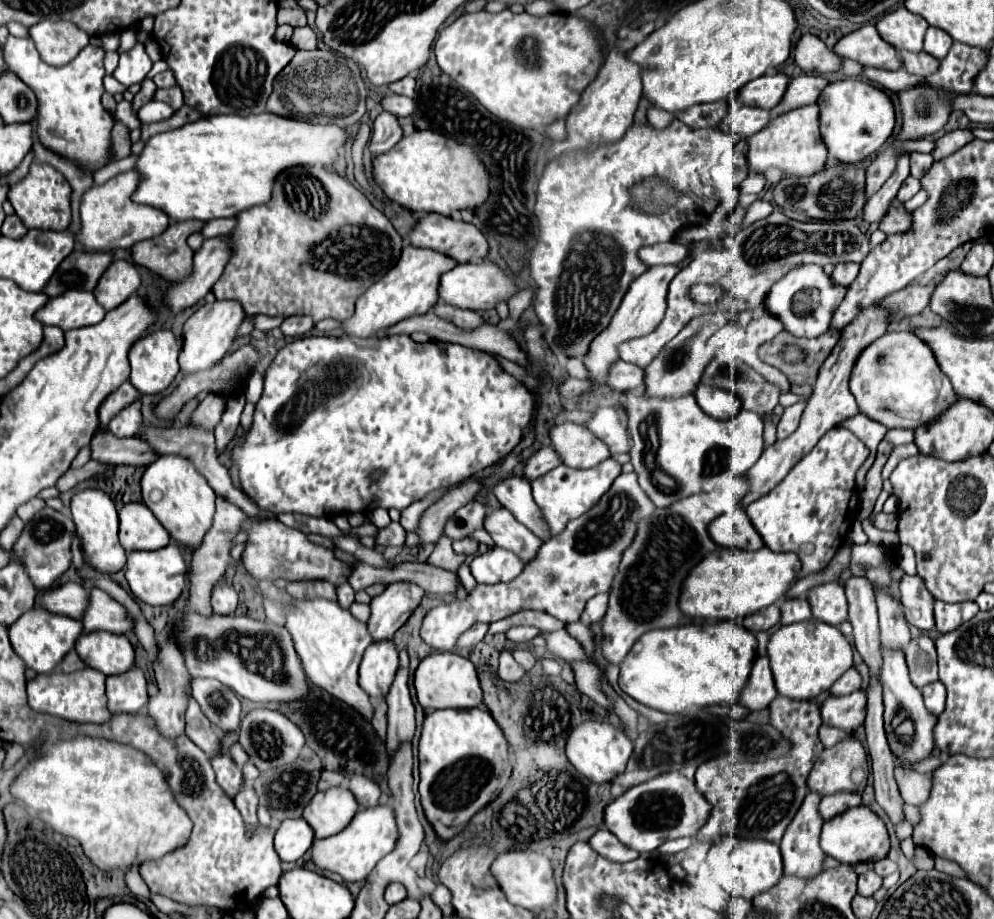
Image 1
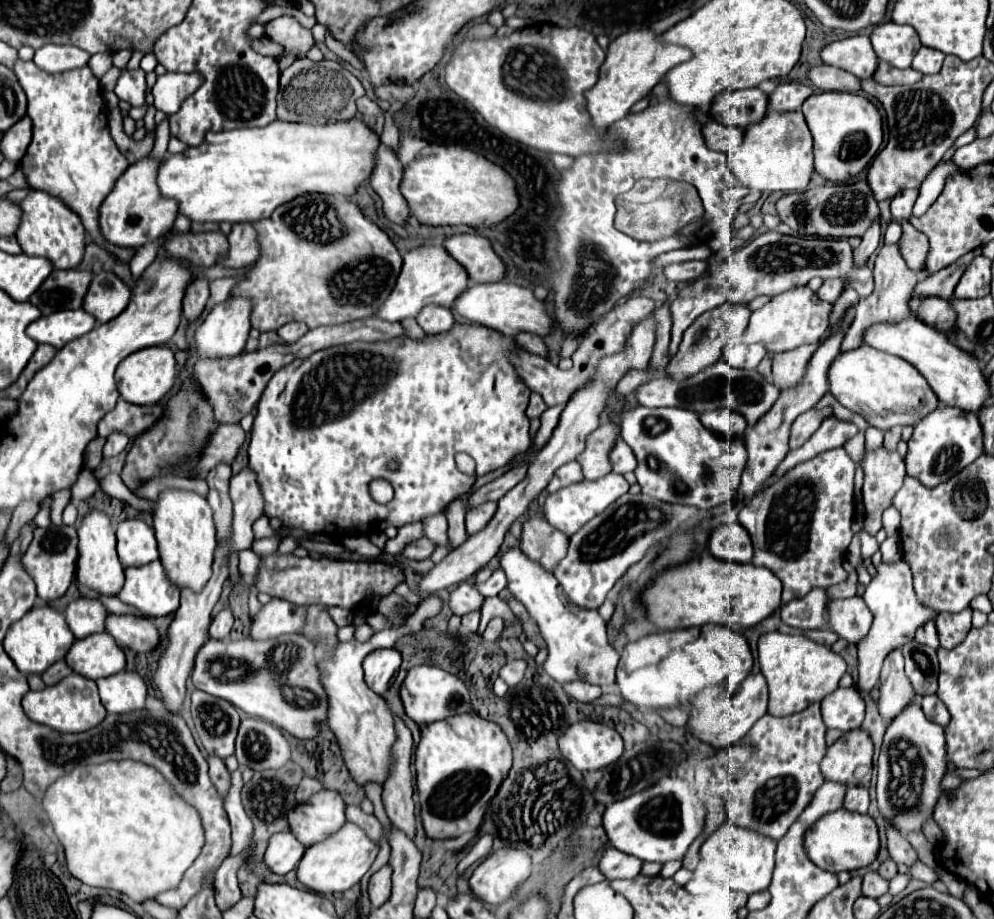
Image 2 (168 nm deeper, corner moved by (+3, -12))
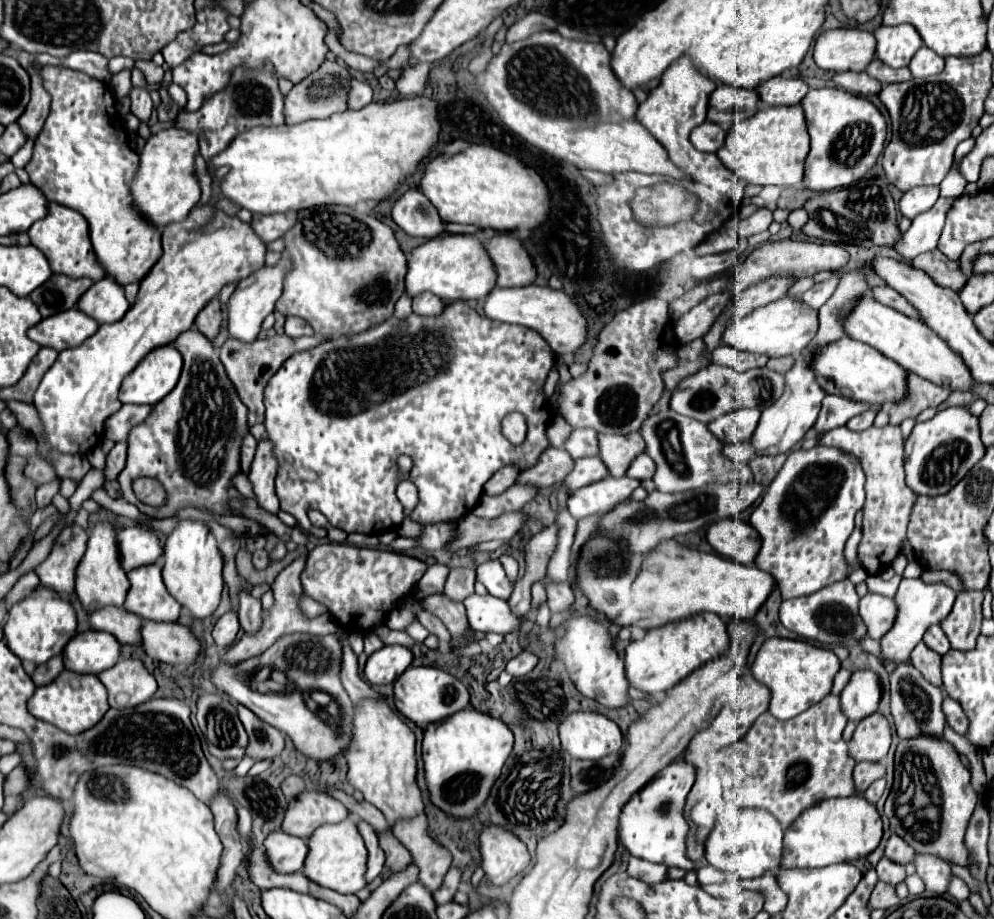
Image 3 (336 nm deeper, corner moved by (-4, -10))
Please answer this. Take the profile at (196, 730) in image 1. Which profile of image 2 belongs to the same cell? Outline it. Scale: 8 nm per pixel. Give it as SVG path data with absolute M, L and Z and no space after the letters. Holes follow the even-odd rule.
M213 754L207 756L207 764L209 764L209 776L215 784L215 788L219 790L219 794L223 796L223 792L227 790L227 780L229 780L229 770L225 766L225 762Z

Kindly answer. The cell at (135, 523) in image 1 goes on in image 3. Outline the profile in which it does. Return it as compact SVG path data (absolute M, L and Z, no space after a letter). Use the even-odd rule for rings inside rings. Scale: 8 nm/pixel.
M130 526L120 530L118 548L120 548L120 562L124 572L130 572L138 566L154 564L162 556L158 536L152 530L140 526Z

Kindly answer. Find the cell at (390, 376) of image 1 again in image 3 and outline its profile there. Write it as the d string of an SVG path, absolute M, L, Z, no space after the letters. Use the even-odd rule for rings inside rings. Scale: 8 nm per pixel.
M452 302L446 304L440 316L408 316L404 320L400 318L388 318L386 322L354 334L354 336L338 336L338 338L330 338L320 342L318 346L304 350L304 352L296 352L290 360L286 360L282 364L282 368L270 378L266 390L264 390L264 406L266 406L266 430L268 430L268 438L274 442L274 454L280 462L278 466L278 476L276 476L276 496L280 498L280 510L292 514L298 522L298 526L308 532L314 534L316 538L324 538L326 530L324 528L316 528L310 524L308 520L308 508L316 508L320 510L328 522L336 528L350 532L360 532L360 534L374 534L378 530L378 534L398 528L404 520L402 516L402 504L396 498L396 484L402 480L410 480L416 484L418 488L418 496L420 502L414 508L414 512L410 514L412 520L420 522L420 524L436 524L436 522L458 522L460 518L466 516L466 512L472 512L472 508L478 504L480 496L482 496L482 486L484 482L500 468L508 466L510 462L520 470L528 470L532 468L540 454L550 446L548 436L546 436L546 428L552 420L552 414L548 410L546 404L546 396L544 394L544 382L548 378L550 368L554 366L556 354L552 352L552 348L548 346L548 342L534 330L526 328L526 326L514 326L514 324L504 324L504 322L496 322L490 320L486 316L480 316L476 310L472 310L466 302ZM510 412L520 412L524 414L526 422L528 422L528 440L524 440L520 446L510 444L504 434L502 434L502 418ZM398 456L410 456L412 458L412 470L410 472L400 472L398 470Z

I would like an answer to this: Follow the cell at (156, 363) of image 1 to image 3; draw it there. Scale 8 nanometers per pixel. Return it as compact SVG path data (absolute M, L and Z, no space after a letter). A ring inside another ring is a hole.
M172 346L152 350L142 362L124 378L120 388L122 404L156 404L172 392L180 378L182 356Z

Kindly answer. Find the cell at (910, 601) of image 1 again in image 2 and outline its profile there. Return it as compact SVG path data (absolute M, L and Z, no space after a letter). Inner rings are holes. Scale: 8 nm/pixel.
M929 620L923 626L919 626L919 630L915 632L915 640L919 644L927 644L931 648L939 648L939 640L937 640L937 630L935 630L935 622Z

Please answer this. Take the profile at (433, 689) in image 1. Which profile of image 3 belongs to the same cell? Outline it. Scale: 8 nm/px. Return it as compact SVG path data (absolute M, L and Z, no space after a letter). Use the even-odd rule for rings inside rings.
M410 666L396 682L394 682L394 704L400 714L404 714L408 720L412 720L418 726L426 726L432 722L440 722L454 712L464 710L470 704L470 694L466 686L450 676L448 672L442 672L438 668Z

